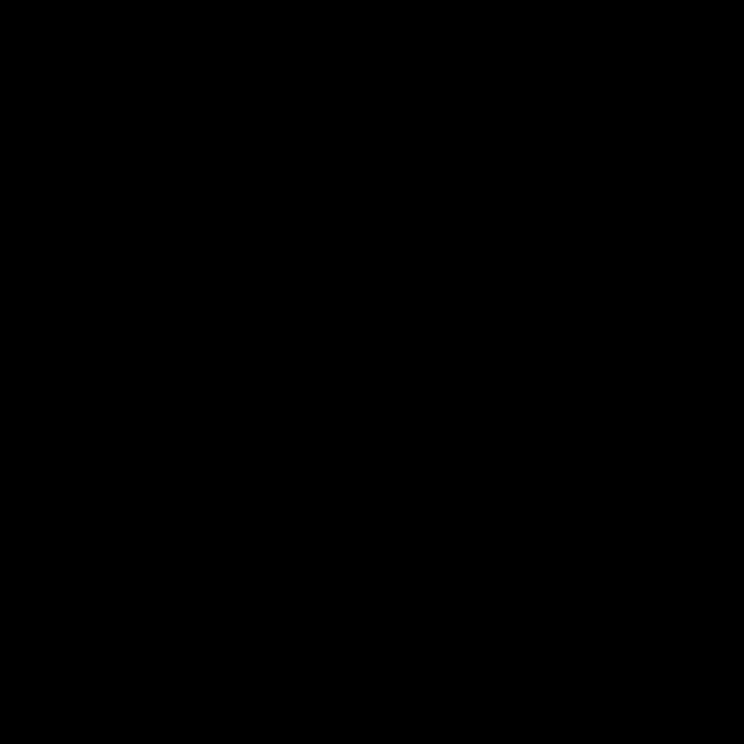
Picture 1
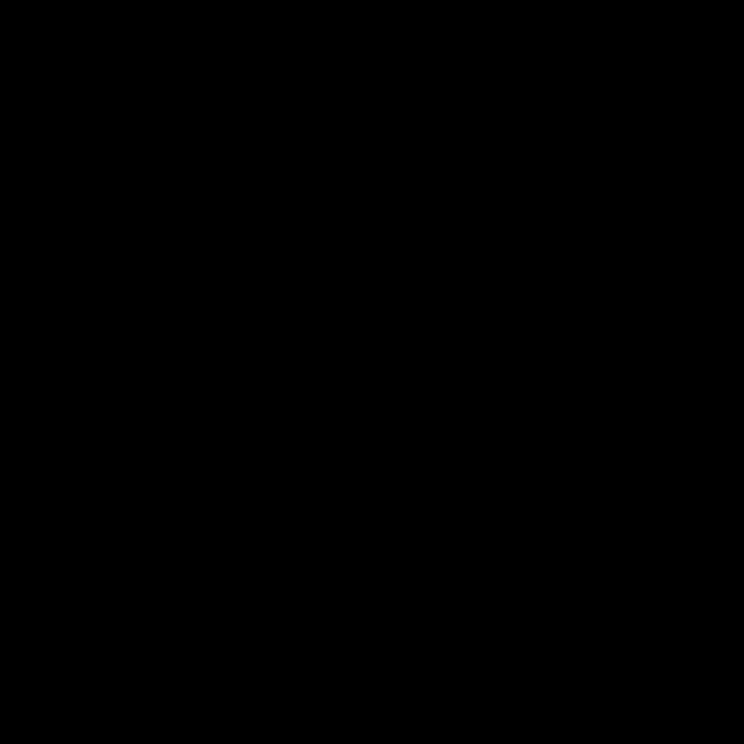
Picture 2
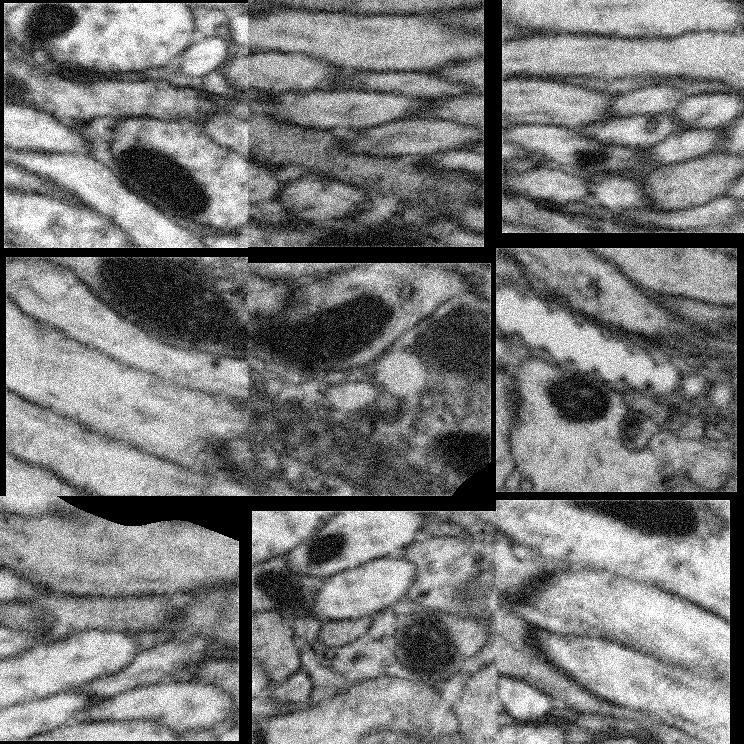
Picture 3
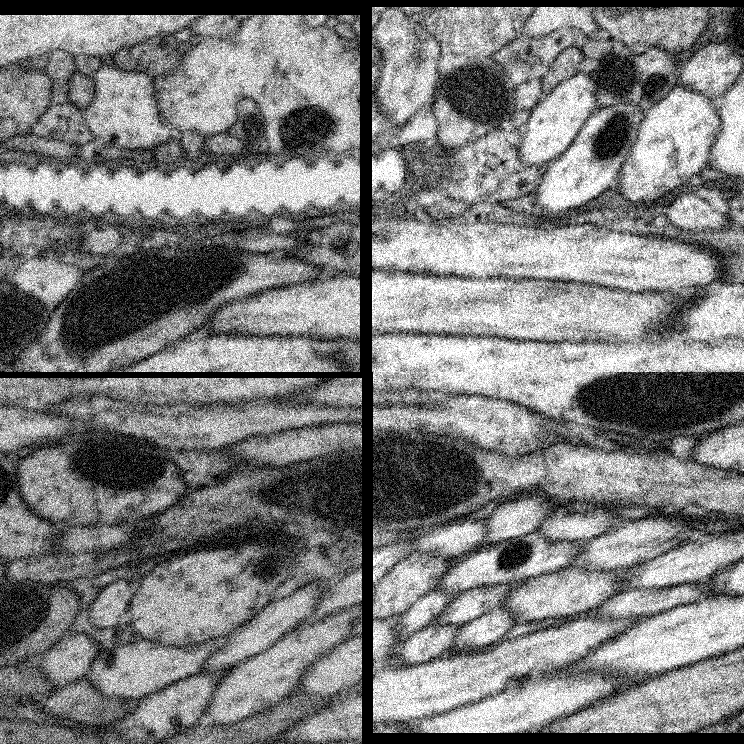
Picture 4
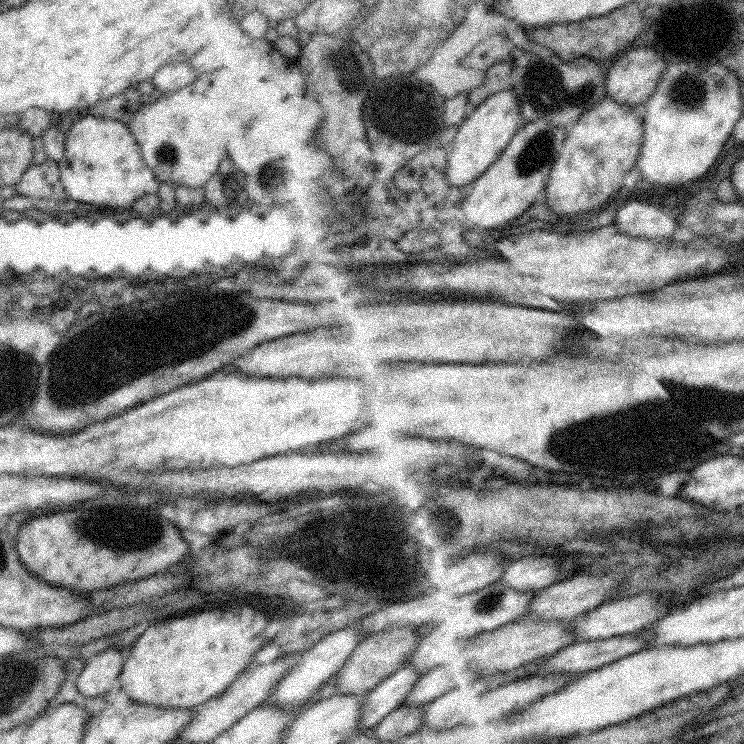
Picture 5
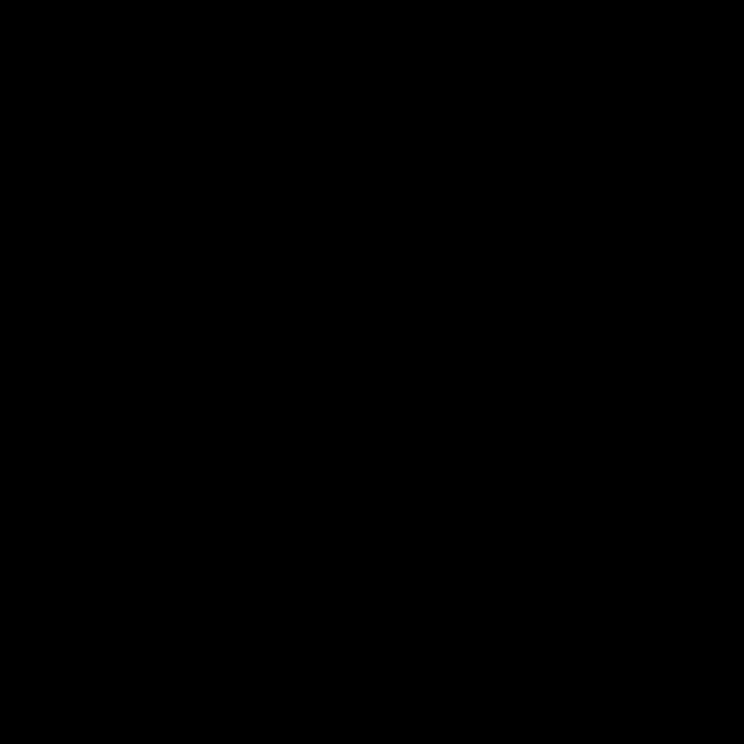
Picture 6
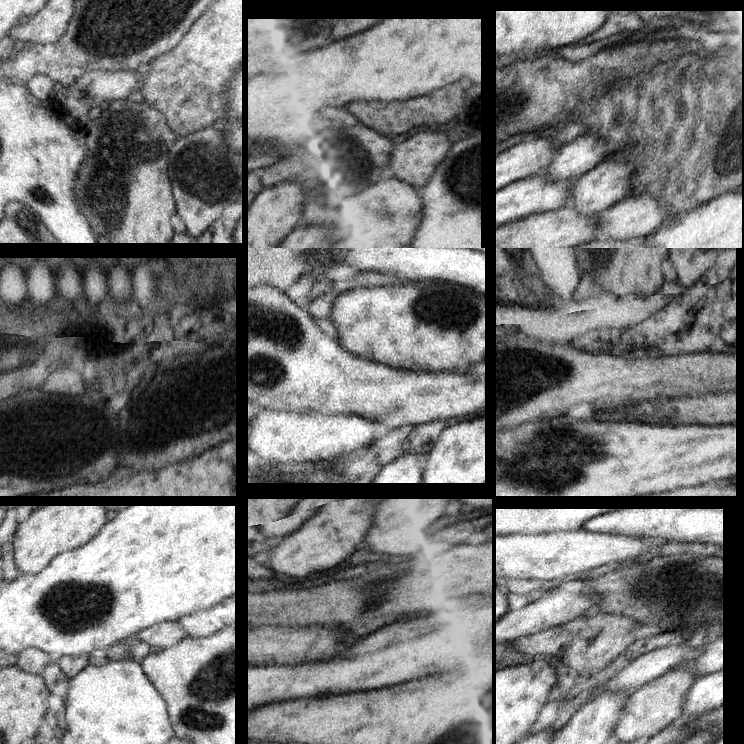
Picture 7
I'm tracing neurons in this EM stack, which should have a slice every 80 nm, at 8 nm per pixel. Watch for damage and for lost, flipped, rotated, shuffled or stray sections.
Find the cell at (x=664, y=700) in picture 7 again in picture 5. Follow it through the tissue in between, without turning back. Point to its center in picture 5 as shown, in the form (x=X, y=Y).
(x=378, y=657)

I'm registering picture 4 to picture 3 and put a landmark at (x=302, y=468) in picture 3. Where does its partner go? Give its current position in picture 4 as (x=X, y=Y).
(x=108, y=162)

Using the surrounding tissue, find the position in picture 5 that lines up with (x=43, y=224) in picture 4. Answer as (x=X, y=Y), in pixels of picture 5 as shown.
(x=26, y=284)

